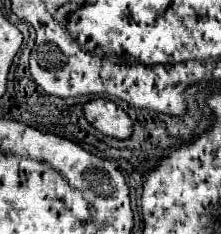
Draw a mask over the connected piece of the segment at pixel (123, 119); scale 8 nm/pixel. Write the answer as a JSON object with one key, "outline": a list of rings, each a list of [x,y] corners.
{"outline":[[[93,98],[83,106],[83,114],[87,122],[103,132],[105,136],[113,138],[129,138],[133,122],[131,118],[111,100],[107,98]]]}

